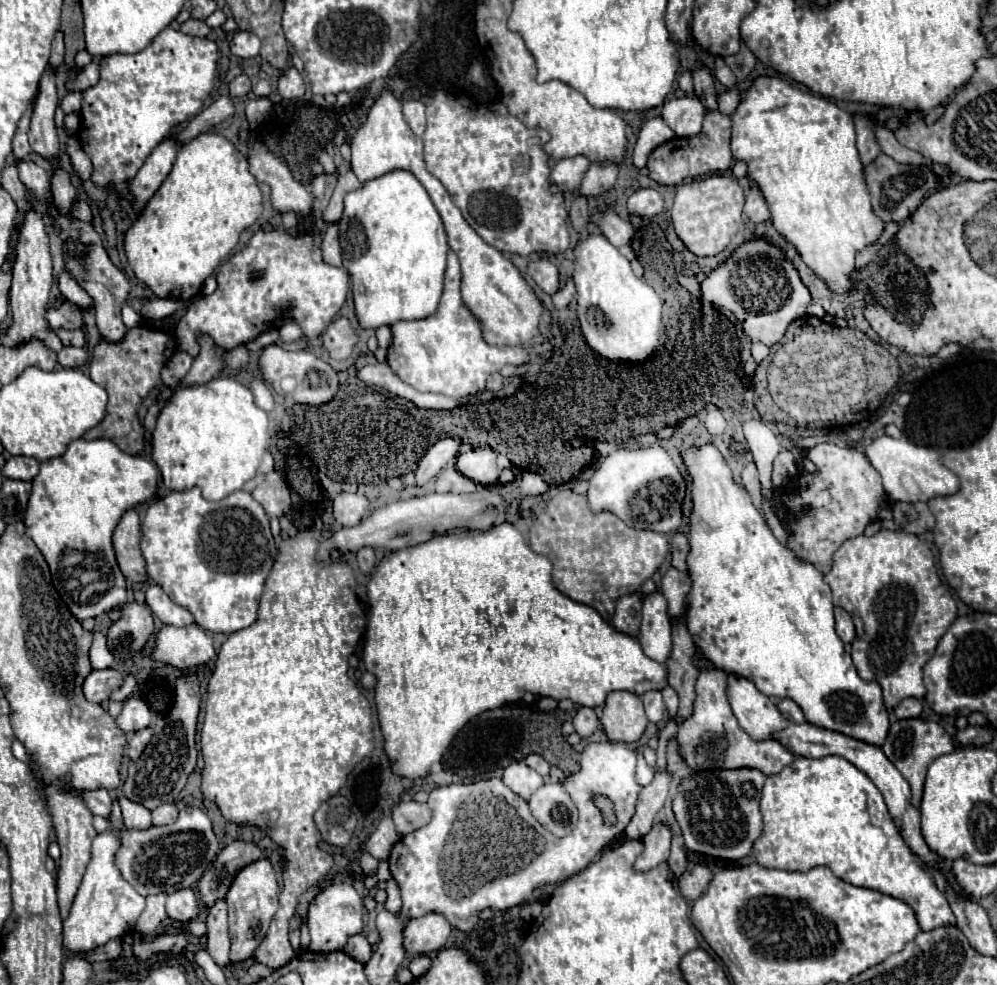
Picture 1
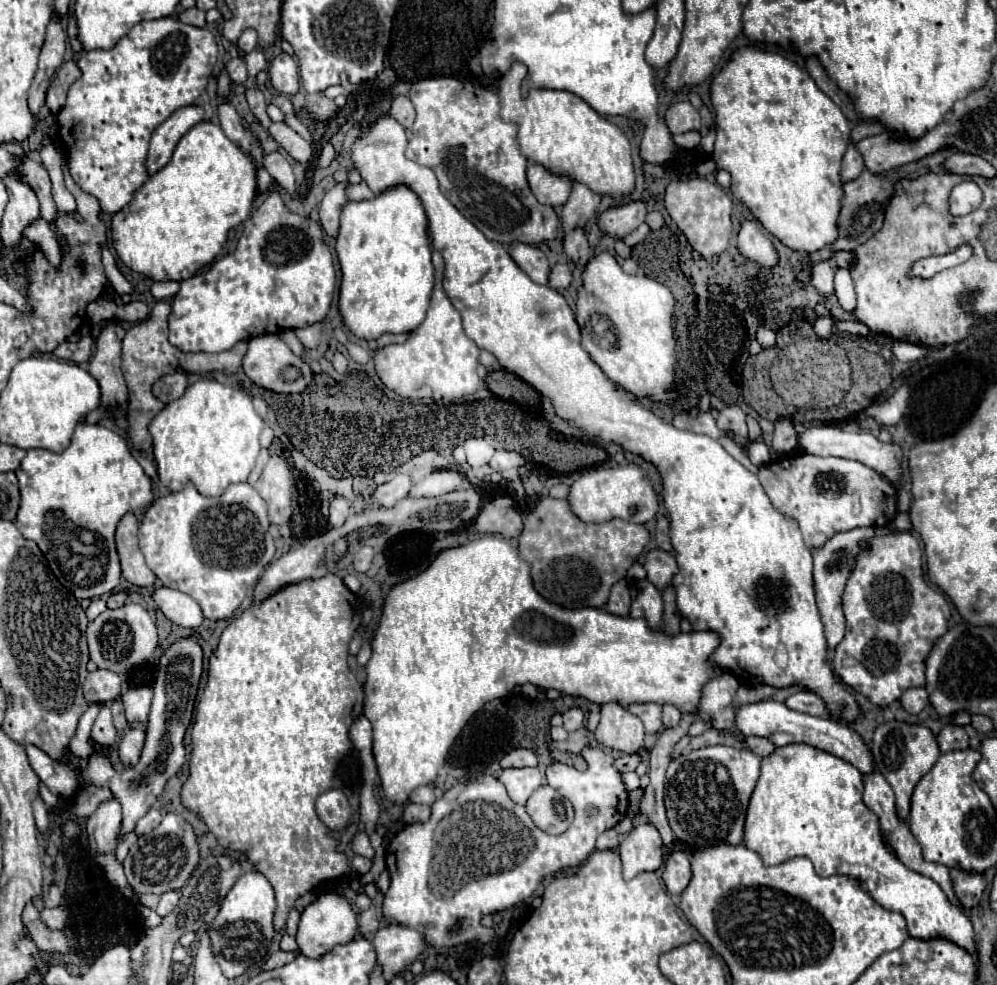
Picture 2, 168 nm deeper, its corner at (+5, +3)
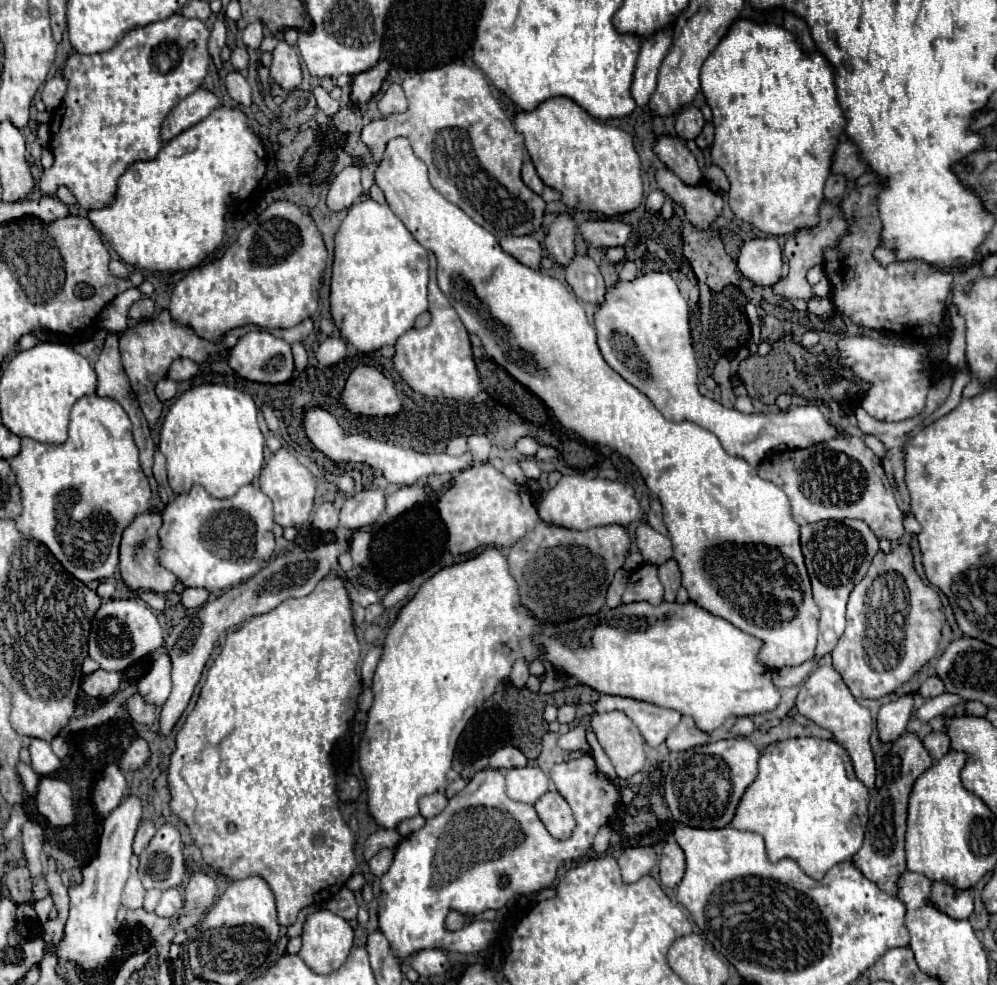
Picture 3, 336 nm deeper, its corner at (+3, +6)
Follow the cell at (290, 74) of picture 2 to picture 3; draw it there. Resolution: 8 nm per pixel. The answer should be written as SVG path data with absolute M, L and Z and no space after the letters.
M281 40L273 50L273 64L269 72L271 78L283 90L295 90L301 84L301 66L299 66L297 50Z

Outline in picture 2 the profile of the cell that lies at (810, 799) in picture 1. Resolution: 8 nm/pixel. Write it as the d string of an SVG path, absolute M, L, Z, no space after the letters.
M805 743L775 747L771 755L761 759L761 777L747 807L743 843L749 849L757 851L763 857L765 865L779 865L793 857L807 857L821 877L841 873L861 879L865 891L869 891L881 907L905 917L909 937L953 941L955 945L969 951L973 963L977 963L973 927L969 917L959 907L953 907L953 903L933 879L905 867L891 851L887 851L877 817L869 813L861 801L861 773L849 761Z

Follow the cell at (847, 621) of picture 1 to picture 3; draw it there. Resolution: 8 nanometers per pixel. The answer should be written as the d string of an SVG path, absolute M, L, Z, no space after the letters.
M823 520L815 524L801 526L801 548L805 554L805 564L813 584L813 600L821 610L819 620L819 644L815 650L817 662L829 654L845 630L845 604L855 586L855 578L865 576L873 556L879 552L879 538L863 520Z

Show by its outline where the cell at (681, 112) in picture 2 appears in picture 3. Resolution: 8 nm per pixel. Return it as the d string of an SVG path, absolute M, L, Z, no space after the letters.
M685 106L679 110L677 118L675 118L675 130L677 136L683 140L693 140L701 134L701 128L705 124L705 118L701 114L699 108L695 106Z

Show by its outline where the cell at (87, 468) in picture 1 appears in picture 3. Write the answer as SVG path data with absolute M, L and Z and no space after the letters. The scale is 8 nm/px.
M97 394L93 396L85 396L85 398L79 398L77 404L73 406L71 410L71 424L69 424L69 438L67 442L63 444L41 444L41 442L35 442L31 438L23 438L21 440L21 452L9 460L11 464L11 470L15 472L17 476L17 484L21 488L21 502L23 502L23 512L21 516L15 520L17 522L17 528L19 532L23 532L25 536L31 536L31 538L37 538L39 542L43 542L51 554L63 564L63 568L73 574L79 582L83 584L89 584L93 580L107 580L111 578L117 570L119 570L119 542L121 542L121 532L127 524L131 524L131 520L137 516L137 514L143 514L151 508L151 486L147 482L147 476L143 474L141 466L139 466L139 452L137 452L137 446L133 442L133 436L131 436L131 422L125 414L125 410L111 398L99 398Z

